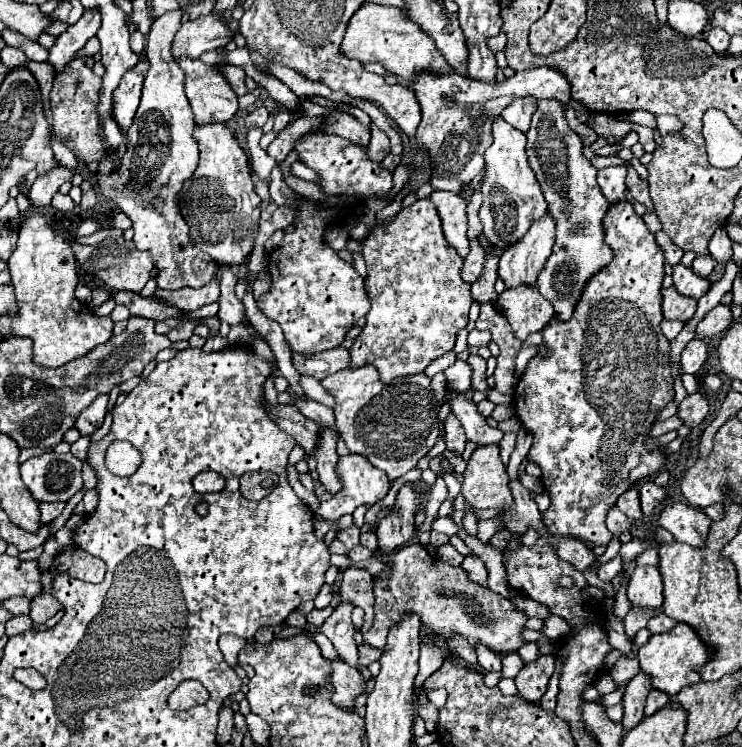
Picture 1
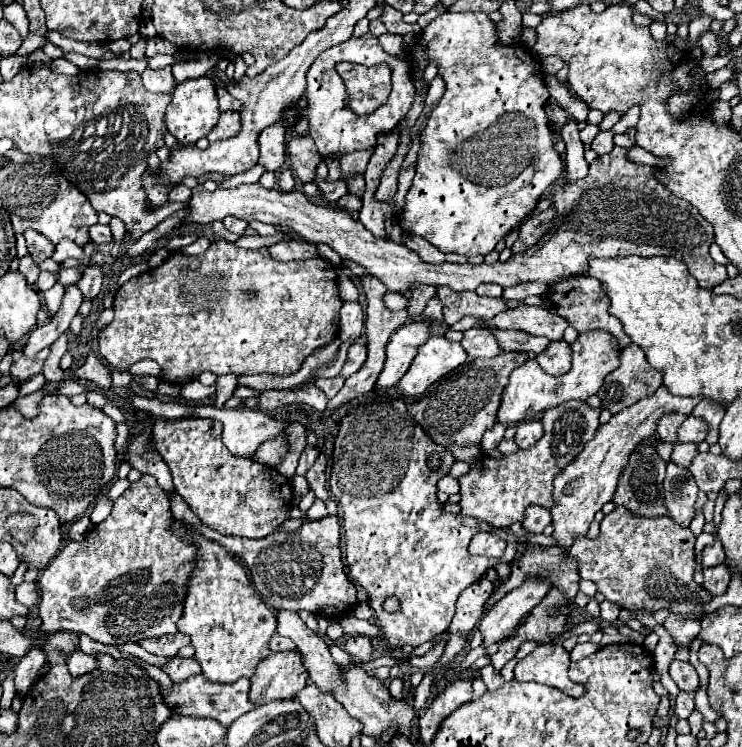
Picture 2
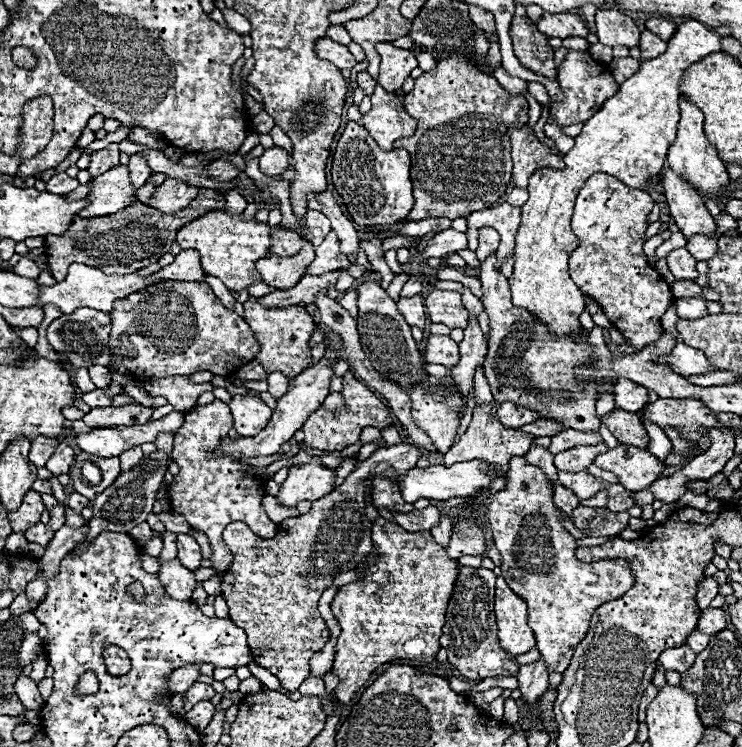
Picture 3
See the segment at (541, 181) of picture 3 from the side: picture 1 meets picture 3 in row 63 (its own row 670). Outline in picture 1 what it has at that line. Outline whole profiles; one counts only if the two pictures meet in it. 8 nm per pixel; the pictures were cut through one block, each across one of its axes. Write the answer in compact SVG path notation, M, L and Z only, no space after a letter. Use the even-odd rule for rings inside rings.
M678 624L670 632L650 636L648 644L644 644L638 650L638 660L640 660L640 668L652 676L652 686L656 690L662 690L662 692L674 696L684 686L692 686L696 682L700 682L700 674L696 672L696 668L700 668L712 660L712 648L706 646L706 642L702 642L698 638L698 632L694 632L692 626Z

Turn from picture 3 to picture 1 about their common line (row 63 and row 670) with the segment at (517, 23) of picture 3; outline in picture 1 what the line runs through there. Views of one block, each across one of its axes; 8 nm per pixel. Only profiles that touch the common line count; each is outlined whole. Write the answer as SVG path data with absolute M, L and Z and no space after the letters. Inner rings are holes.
M538 656L534 662L524 664L524 668L518 672L516 688L518 694L528 702L538 702L548 686L548 680L554 672L554 656Z

